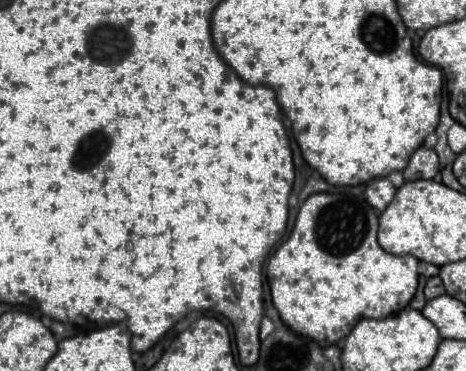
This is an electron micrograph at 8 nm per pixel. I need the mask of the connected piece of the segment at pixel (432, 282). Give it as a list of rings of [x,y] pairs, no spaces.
[[[431,277],[431,279],[427,281],[427,285],[425,285],[425,297],[427,297],[427,299],[435,299],[435,297],[439,297],[439,295],[443,295],[443,293],[445,293],[443,281],[441,281],[439,277]]]

